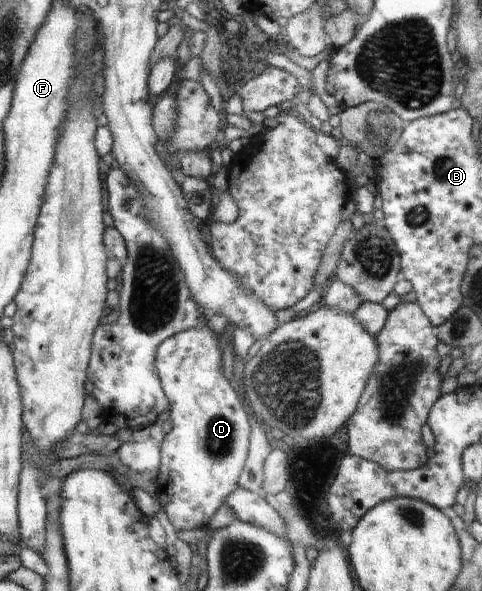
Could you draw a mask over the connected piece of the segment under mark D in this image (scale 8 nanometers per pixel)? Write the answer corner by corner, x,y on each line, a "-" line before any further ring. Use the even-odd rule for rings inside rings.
209,315
205,326
189,328
173,335
159,346
156,368
163,382
164,392
171,402
171,431
165,435
160,448
159,475
157,476
157,500
167,513
177,532
193,530
207,525
209,519
225,504
225,500
239,486
248,452
251,447
251,425
249,416
239,406
239,396
225,380
221,368
221,348
217,336
209,330

